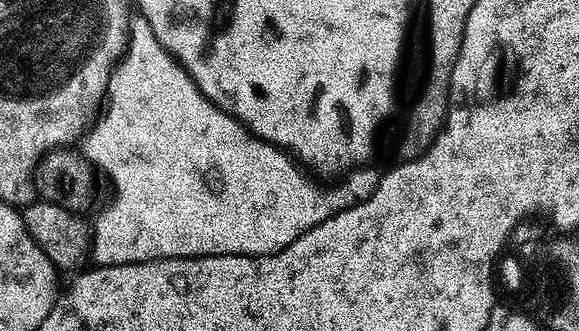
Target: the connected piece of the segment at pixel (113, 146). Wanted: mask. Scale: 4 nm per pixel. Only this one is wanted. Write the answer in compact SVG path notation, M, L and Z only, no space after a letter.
M142 16L130 19L126 49L112 69L107 92L109 97L106 99L105 109L91 122L89 129L81 138L82 156L100 175L103 173L115 189L111 203L96 216L95 226L93 222L91 230L90 253L96 258L94 261L98 265L125 266L156 262L159 259L213 258L222 254L276 254L278 250L284 250L286 246L293 244L293 240L305 236L309 228L317 228L317 224L329 220L329 216L341 212L346 206L356 206L359 202L363 202L379 187L380 171L370 170L370 165L367 164L352 169L340 186L314 186L307 179L308 171L288 151L266 142L264 138L258 138L233 115L225 113L220 106L210 102L200 92L195 81L187 75L181 63L160 44L157 36L153 36L153 28L149 28L149 24Z

